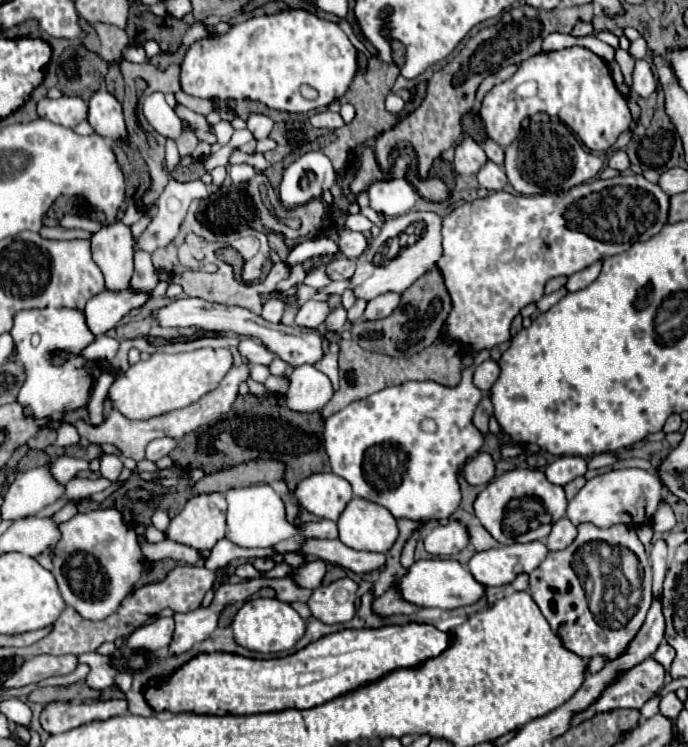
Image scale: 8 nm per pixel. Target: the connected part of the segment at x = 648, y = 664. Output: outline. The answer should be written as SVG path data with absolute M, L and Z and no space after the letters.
M654 658L644 660L636 668L622 672L618 676L618 682L608 686L602 692L600 700L592 704L586 712L576 714L572 718L572 726L580 724L586 718L592 718L598 712L610 712L614 708L642 708L664 684L664 676L664 668Z

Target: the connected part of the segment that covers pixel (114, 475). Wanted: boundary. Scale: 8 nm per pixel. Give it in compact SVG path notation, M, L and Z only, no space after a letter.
M102 456L100 460L100 474L110 480L110 482L116 482L120 472L122 472L122 460L118 456Z

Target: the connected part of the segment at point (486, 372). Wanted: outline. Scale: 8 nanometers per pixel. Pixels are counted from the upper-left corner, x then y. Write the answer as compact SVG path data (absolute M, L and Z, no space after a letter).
M494 360L482 362L474 370L474 384L476 384L476 388L480 388L482 392L488 392L492 388L492 384L496 382L498 374L500 374L500 368L498 368L498 364Z

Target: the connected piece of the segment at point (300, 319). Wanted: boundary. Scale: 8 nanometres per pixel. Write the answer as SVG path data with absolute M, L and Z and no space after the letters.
M308 300L306 304L300 306L300 312L296 316L296 324L306 326L306 328L320 328L320 324L326 320L328 314L330 314L330 308L324 306L324 302Z

